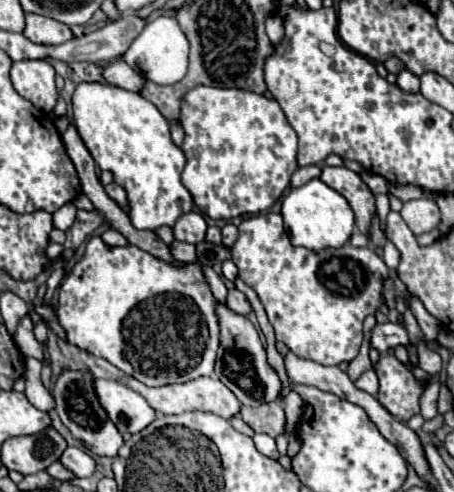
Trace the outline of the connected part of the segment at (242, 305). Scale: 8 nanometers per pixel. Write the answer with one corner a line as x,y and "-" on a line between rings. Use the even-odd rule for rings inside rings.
237,288
229,290
229,294
227,294
227,306
233,308
233,312
241,312
241,314
249,314
249,312
251,312
249,300
247,300
245,294
239,292

